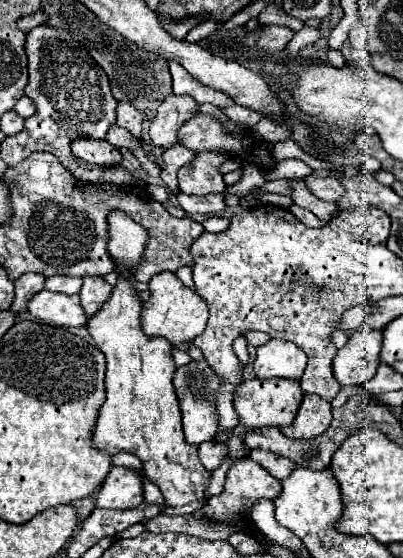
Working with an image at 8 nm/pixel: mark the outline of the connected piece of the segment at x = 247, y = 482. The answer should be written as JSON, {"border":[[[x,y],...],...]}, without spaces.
{"border":[[[250,457],[238,459],[236,465],[228,471],[226,475],[226,483],[224,483],[224,491],[210,497],[208,503],[190,513],[190,515],[160,515],[154,517],[146,523],[146,529],[152,533],[164,533],[164,531],[176,531],[176,533],[186,533],[186,535],[194,535],[206,541],[218,541],[218,539],[228,539],[234,533],[246,533],[254,539],[260,539],[256,525],[250,517],[250,509],[256,501],[260,499],[270,499],[274,501],[274,497],[278,497],[282,493],[282,485],[270,477],[270,473],[266,473],[266,469],[262,469],[258,463],[250,461]]]}

